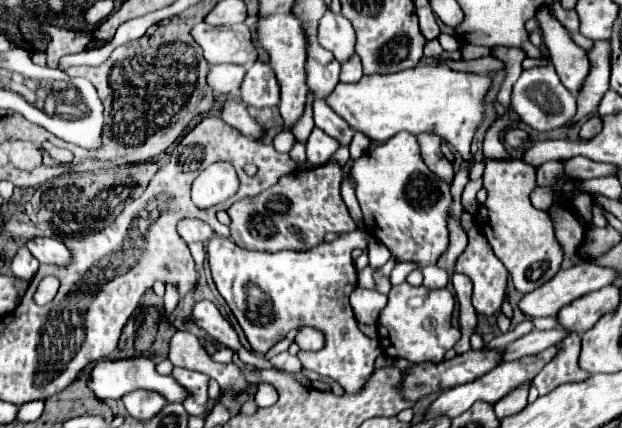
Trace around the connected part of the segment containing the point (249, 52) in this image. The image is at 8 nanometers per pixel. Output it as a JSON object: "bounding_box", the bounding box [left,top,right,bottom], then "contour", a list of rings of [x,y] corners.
{"bounding_box":[190,23,256,65],"contour":[[[198,23],[190,29],[190,35],[192,39],[202,47],[204,51],[204,59],[208,63],[234,63],[234,65],[250,65],[256,61],[256,49],[252,45],[252,39],[250,39],[250,29],[246,25],[234,25],[234,31],[232,29],[226,29],[226,27],[210,27],[206,23]]]}

